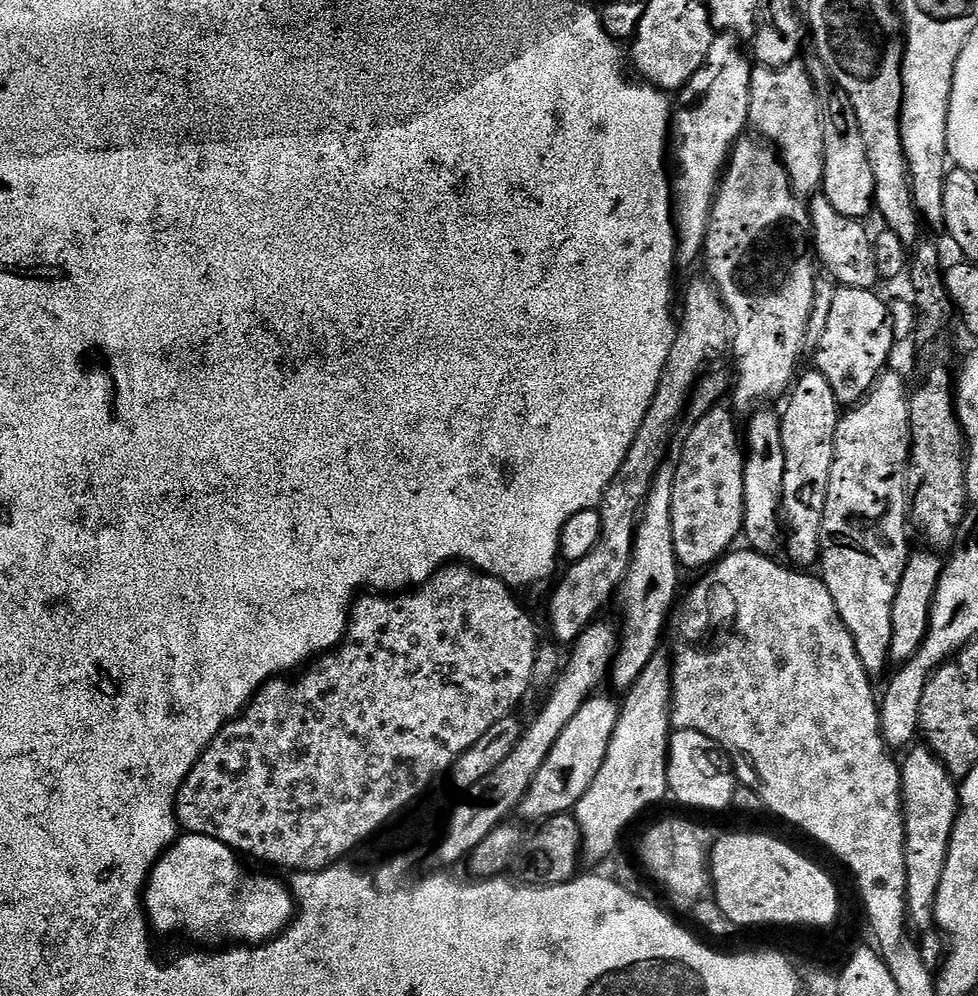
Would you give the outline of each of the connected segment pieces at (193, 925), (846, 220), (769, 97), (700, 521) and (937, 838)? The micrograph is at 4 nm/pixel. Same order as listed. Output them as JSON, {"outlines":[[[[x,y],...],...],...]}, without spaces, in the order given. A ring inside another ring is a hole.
{"outlines":[[[[197,832],[181,835],[176,843],[160,857],[159,862],[152,867],[152,875],[148,877],[148,886],[144,890],[144,910],[150,921],[151,927],[155,929],[157,933],[159,933],[158,931],[180,932],[184,928],[185,934],[193,936],[196,940],[232,940],[228,942],[239,942],[244,946],[255,946],[276,939],[276,937],[291,924],[293,916],[296,915],[297,907],[294,903],[292,889],[285,881],[283,884],[282,881],[275,880],[272,876],[247,876],[247,874],[244,873],[243,866],[240,865],[239,862],[241,863],[237,853],[233,852],[231,848],[228,848],[225,844],[218,842],[214,838],[203,836]]],[[[822,194],[811,197],[810,211],[814,229],[814,247],[823,271],[837,285],[845,288],[875,289],[876,283],[881,283],[882,277],[876,261],[876,245],[873,237],[861,221],[840,214]]],[[[797,62],[785,68],[753,67],[750,90],[749,125],[753,129],[756,127],[761,132],[757,133],[779,152],[784,168],[792,179],[792,188],[797,194],[819,193],[824,182],[824,109],[822,96],[820,100],[807,66],[803,62]]],[[[717,406],[710,409],[699,422],[691,425],[690,431],[692,433],[689,434],[688,441],[685,442],[684,449],[680,452],[680,460],[678,459],[678,463],[676,464],[674,510],[672,511],[672,521],[674,522],[674,550],[676,551],[677,558],[680,560],[680,567],[684,570],[688,570],[688,568],[700,568],[699,570],[704,570],[723,560],[733,545],[735,545],[732,543],[736,539],[739,541],[744,531],[744,462],[746,459],[746,448],[742,443],[742,436],[740,440],[740,428],[736,425],[735,418],[737,419],[737,417],[734,415],[733,409],[731,407],[728,407],[729,409],[724,407]]],[[[913,747],[907,753],[909,756],[902,760],[900,769],[900,781],[904,783],[904,830],[908,842],[908,911],[915,927],[917,924],[920,928],[931,929],[950,836],[960,813],[960,789],[932,749],[919,747]]]]}

